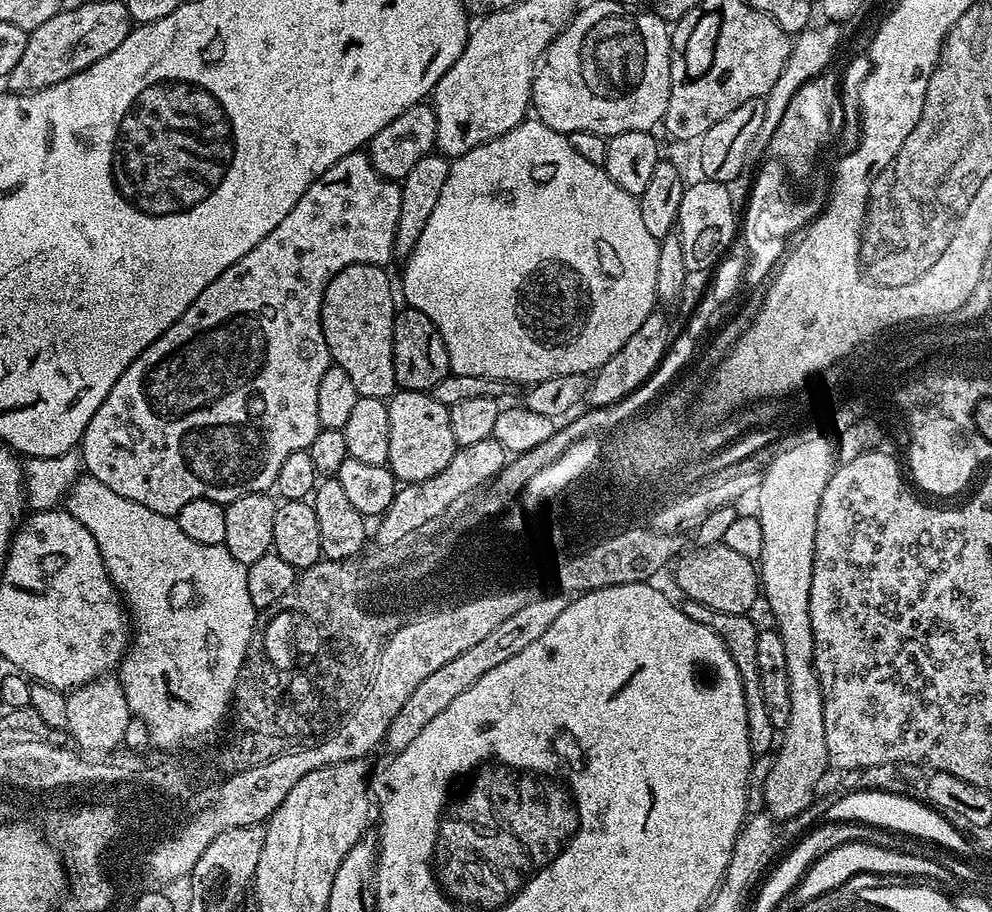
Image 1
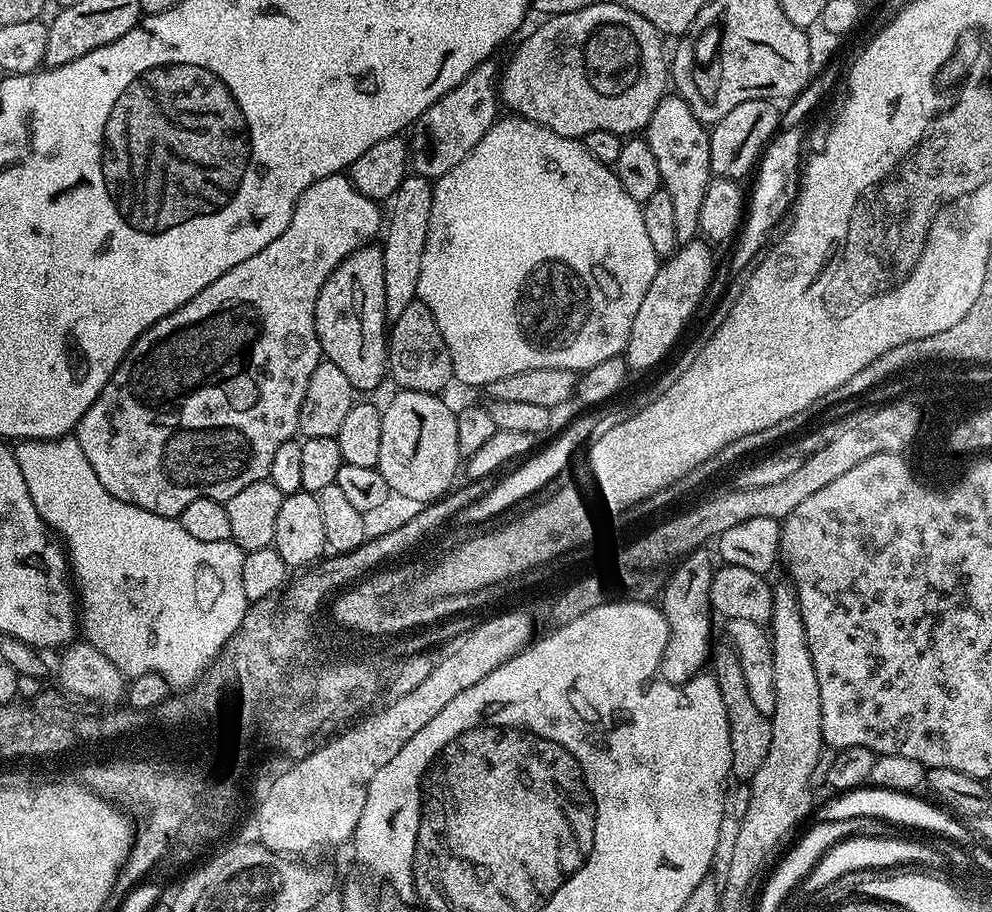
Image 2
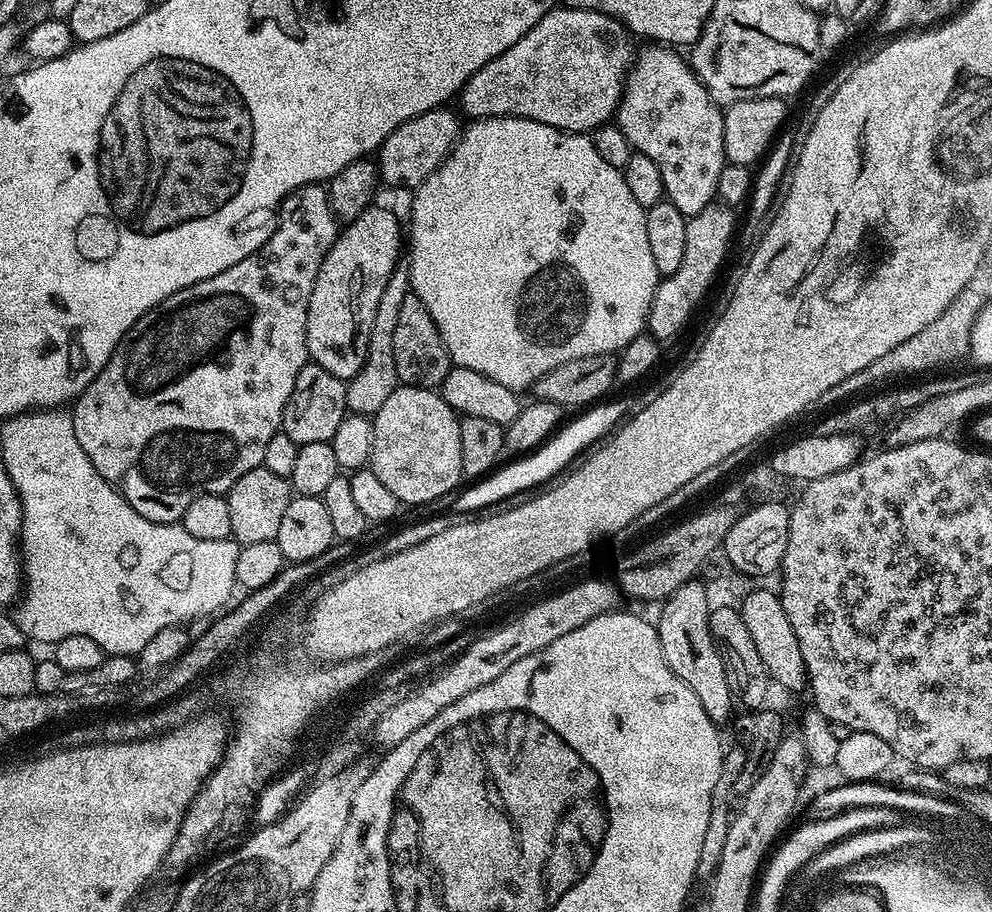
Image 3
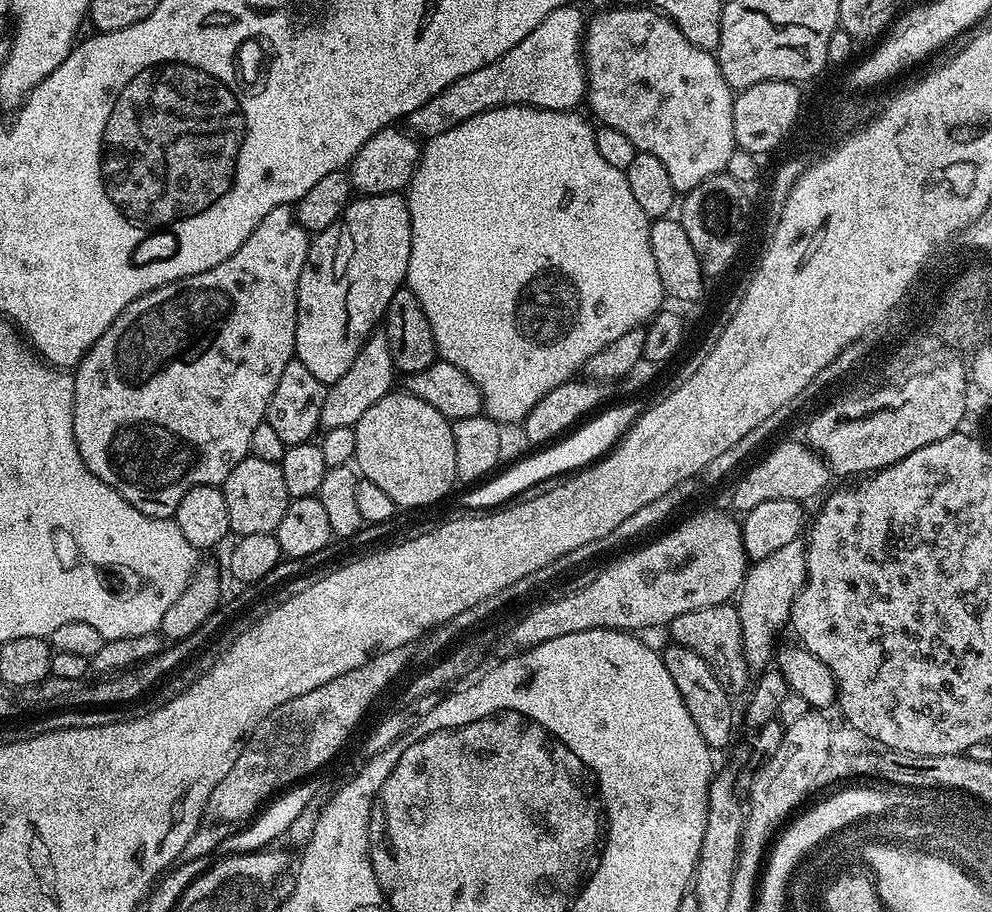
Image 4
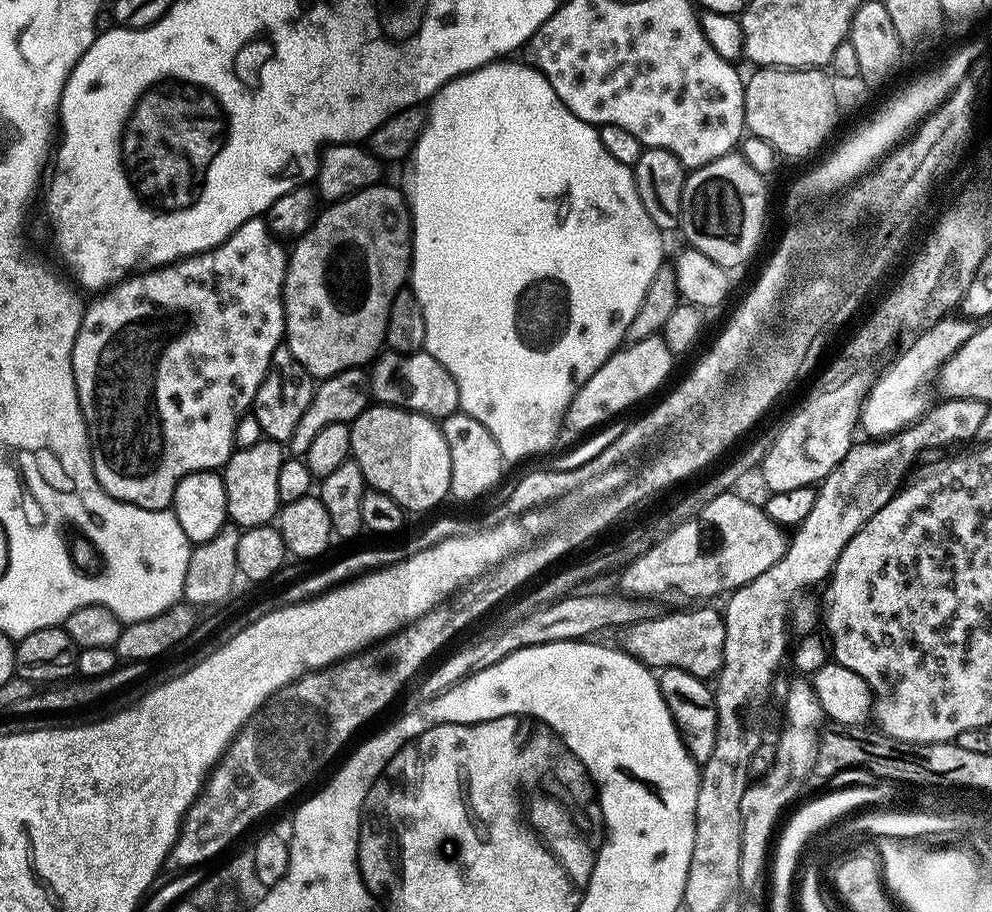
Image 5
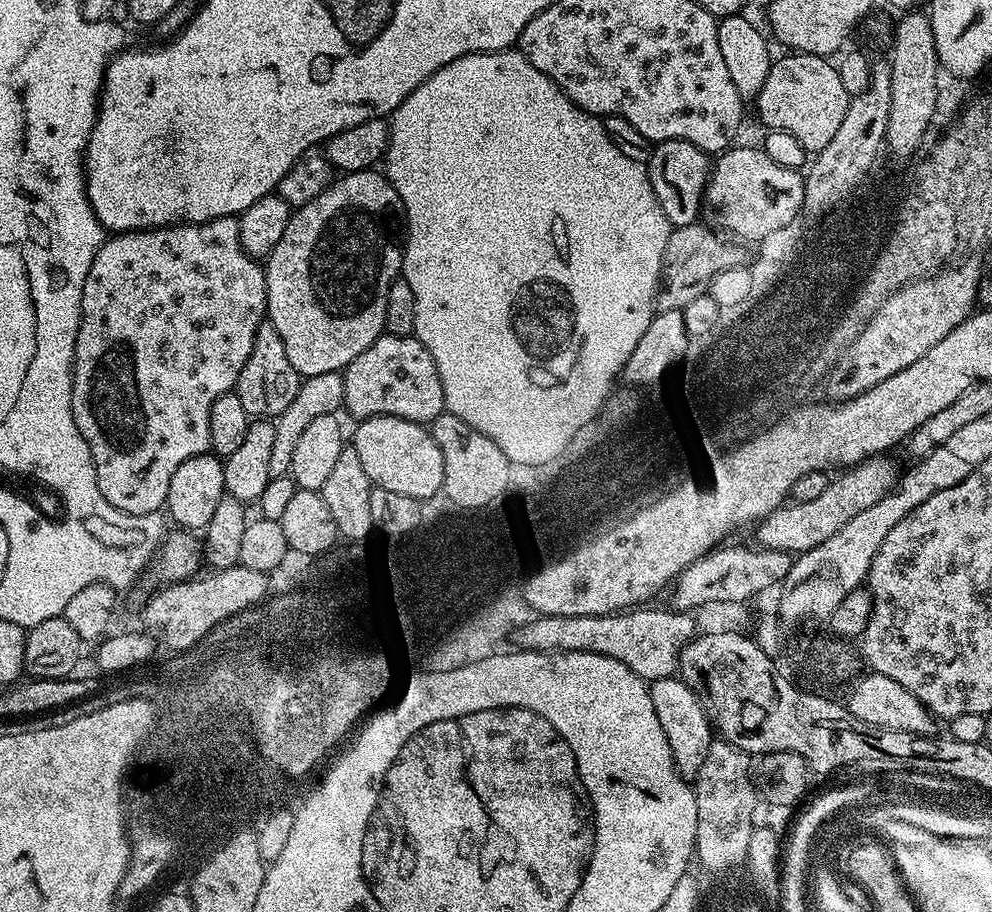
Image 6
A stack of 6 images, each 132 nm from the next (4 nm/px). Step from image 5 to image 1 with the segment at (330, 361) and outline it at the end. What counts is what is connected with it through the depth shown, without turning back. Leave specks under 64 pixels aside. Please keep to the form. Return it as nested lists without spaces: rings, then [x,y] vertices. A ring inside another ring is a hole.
[[[355,264],[354,266],[346,266],[338,274],[334,274],[334,278],[326,286],[326,294],[322,298],[320,321],[322,322],[322,330],[326,338],[326,346],[332,355],[332,364],[337,368],[346,370],[346,375],[354,381],[354,390],[358,390],[360,396],[387,401],[398,388],[396,375],[394,374],[394,354],[392,353],[392,331],[394,330],[394,318],[398,311],[398,300],[396,304],[395,298],[392,297],[392,280],[384,272],[387,271],[379,264]]]

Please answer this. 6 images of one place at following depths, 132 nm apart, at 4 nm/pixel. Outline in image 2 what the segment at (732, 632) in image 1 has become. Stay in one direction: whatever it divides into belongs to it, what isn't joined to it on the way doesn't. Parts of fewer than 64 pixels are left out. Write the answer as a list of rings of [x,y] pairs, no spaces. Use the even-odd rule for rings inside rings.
[[[717,643],[710,657],[710,668],[714,673],[718,686],[722,690],[722,702],[726,702],[726,718],[730,722],[730,740],[732,750],[731,775],[744,782],[751,782],[754,774],[762,770],[762,762],[770,754],[772,741],[772,722],[769,716],[762,714],[754,701],[750,699],[750,686],[746,682],[746,670],[742,670],[740,655],[731,643]]]

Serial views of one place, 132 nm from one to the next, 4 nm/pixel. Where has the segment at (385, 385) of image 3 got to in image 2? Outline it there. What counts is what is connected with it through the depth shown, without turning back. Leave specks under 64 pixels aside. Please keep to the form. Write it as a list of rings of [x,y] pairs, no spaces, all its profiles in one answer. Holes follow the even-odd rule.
[[[409,174],[404,177],[398,190],[393,194],[390,207],[392,213],[387,213],[386,227],[382,232],[382,286],[386,286],[386,306],[384,307],[384,319],[391,322],[410,306],[410,302],[418,299],[418,273],[422,270],[422,250],[426,250],[426,234],[430,230],[430,206],[434,206],[434,194],[432,193],[433,181],[426,176]]]

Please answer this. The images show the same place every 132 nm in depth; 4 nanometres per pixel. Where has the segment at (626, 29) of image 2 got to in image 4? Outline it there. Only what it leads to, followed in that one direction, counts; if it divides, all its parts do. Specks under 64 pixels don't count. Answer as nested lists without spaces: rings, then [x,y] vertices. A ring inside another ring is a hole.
[[[575,6],[567,8],[559,8],[554,10],[554,14],[550,14],[538,26],[534,26],[534,30],[530,34],[526,34],[526,38],[522,38],[522,42],[518,42],[518,46],[514,46],[510,50],[506,50],[506,54],[502,54],[502,58],[498,58],[494,62],[490,62],[486,66],[482,66],[482,70],[474,70],[474,74],[466,74],[462,78],[458,78],[458,82],[450,82],[450,86],[446,86],[446,90],[442,90],[438,94],[434,94],[434,98],[430,98],[430,102],[422,102],[422,106],[418,106],[418,110],[414,110],[406,118],[407,131],[411,132],[417,138],[431,138],[438,134],[446,134],[446,130],[454,130],[454,126],[458,126],[462,122],[466,122],[470,118],[474,118],[478,114],[482,114],[486,110],[494,110],[495,108],[505,108],[511,104],[524,104],[527,108],[545,108],[551,112],[571,112],[579,109],[579,104],[583,105],[586,100],[586,93],[590,87],[590,77],[586,71],[584,62],[584,54],[582,45],[584,43],[584,30],[586,27],[586,16],[583,16]]]

